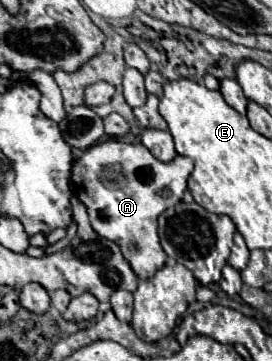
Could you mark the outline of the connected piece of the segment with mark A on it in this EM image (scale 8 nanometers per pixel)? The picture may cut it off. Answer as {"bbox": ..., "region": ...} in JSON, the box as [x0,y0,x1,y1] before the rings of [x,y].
{"bbox":[71,139,193,281],"region":[[[117,139],[95,143],[85,149],[83,157],[73,165],[71,191],[85,203],[91,227],[119,245],[141,281],[151,279],[151,275],[155,275],[155,271],[167,261],[157,235],[157,217],[167,207],[181,201],[191,167],[193,163],[185,155],[177,155],[171,163],[163,163],[141,143],[123,143]]]}

